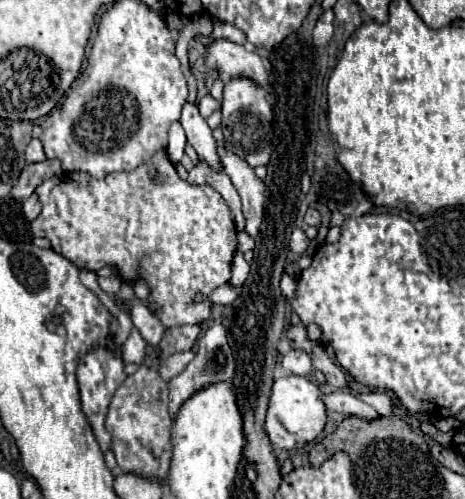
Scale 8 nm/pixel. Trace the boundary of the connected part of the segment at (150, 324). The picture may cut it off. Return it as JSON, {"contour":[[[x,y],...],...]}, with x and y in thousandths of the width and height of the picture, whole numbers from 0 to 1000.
{"contour":[[[260,569],[260,597],[265,605],[273,605],[277,621],[282,621],[282,641],[286,641],[286,653],[303,665],[308,681],[325,693],[338,693],[351,677],[351,665],[355,657],[346,653],[346,645],[312,617],[312,609],[286,593],[286,577],[277,569]]]}

